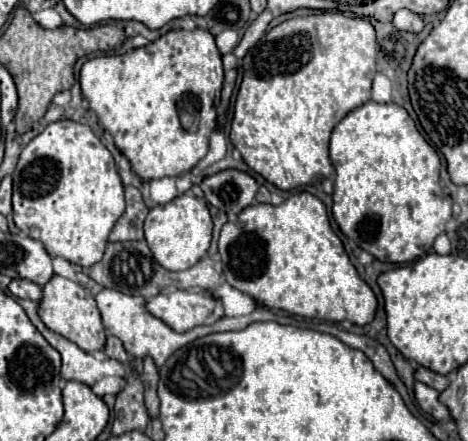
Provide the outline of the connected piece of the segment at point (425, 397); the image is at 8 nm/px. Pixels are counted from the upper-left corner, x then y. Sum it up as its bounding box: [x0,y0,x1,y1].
[413,381,451,421]

